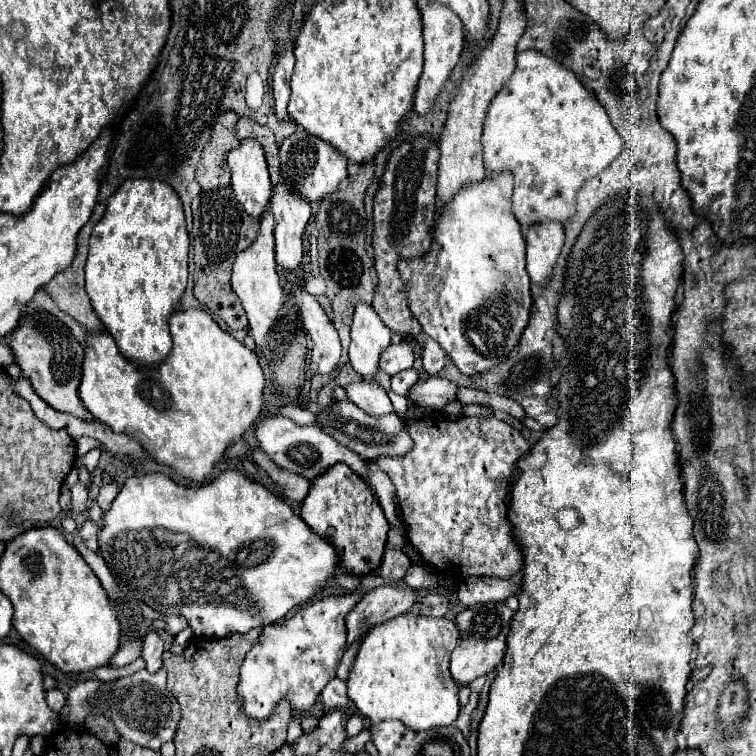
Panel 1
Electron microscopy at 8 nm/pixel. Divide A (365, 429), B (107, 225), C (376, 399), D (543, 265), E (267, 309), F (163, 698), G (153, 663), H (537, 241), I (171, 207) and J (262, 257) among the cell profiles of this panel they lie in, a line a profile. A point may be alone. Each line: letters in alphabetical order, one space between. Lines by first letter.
A
B I
C
D H
E J
F
G

